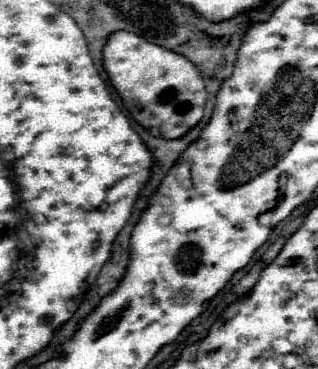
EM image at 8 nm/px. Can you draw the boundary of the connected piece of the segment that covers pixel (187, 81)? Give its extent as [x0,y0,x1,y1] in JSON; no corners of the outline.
[104,31,206,139]

